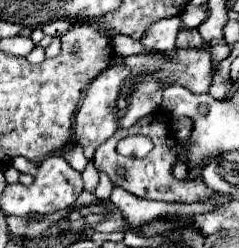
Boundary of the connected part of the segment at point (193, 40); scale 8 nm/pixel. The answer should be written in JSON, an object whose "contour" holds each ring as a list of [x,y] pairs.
{"contour":[[[180,30],[178,32],[178,38],[176,38],[176,46],[178,48],[198,48],[198,46],[204,46],[206,42],[202,40],[202,36],[198,34],[198,30]]]}

